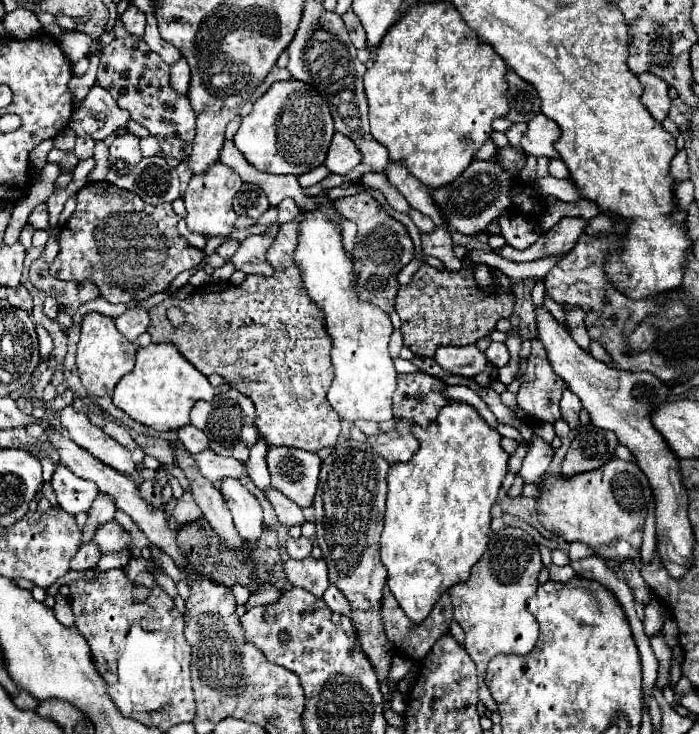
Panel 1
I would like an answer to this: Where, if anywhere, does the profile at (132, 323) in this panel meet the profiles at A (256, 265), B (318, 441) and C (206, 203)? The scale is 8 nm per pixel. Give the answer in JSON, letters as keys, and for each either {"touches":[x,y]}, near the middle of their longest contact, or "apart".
{"A":"apart","B":{"touches":[149,320]},"C":"apart"}

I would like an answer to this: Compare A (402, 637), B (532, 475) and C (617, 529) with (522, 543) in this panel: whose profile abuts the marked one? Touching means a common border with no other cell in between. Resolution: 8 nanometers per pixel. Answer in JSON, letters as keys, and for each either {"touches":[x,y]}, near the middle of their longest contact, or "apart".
{"A":{"touches":[451,604]},"B":"apart","C":"apart"}

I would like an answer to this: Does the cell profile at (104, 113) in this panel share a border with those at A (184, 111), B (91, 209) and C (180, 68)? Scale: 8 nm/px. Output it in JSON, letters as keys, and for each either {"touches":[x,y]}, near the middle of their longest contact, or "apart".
{"A":{"touches":[114,98]},"B":"apart","C":"apart"}

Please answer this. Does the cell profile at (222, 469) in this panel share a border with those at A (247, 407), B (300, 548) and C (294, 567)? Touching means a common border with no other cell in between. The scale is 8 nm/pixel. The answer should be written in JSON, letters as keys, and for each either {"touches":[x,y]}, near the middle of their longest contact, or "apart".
{"A":{"touches":[226,456]},"B":"apart","C":"apart"}

